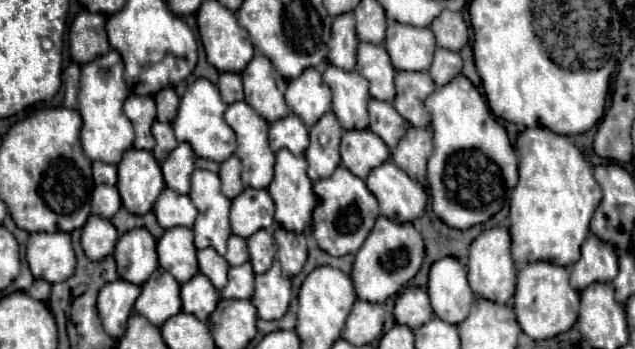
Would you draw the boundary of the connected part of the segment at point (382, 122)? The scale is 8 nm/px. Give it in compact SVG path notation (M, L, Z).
M370 99L368 103L368 113L370 113L370 131L374 131L390 149L398 145L402 135L408 129L408 123L394 111L394 107L386 101Z

